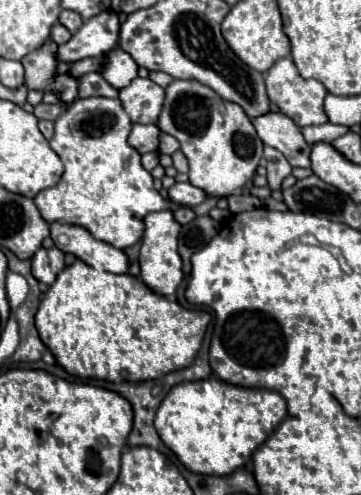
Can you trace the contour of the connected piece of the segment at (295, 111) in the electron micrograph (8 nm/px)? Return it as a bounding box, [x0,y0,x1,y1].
[265,58,328,126]

